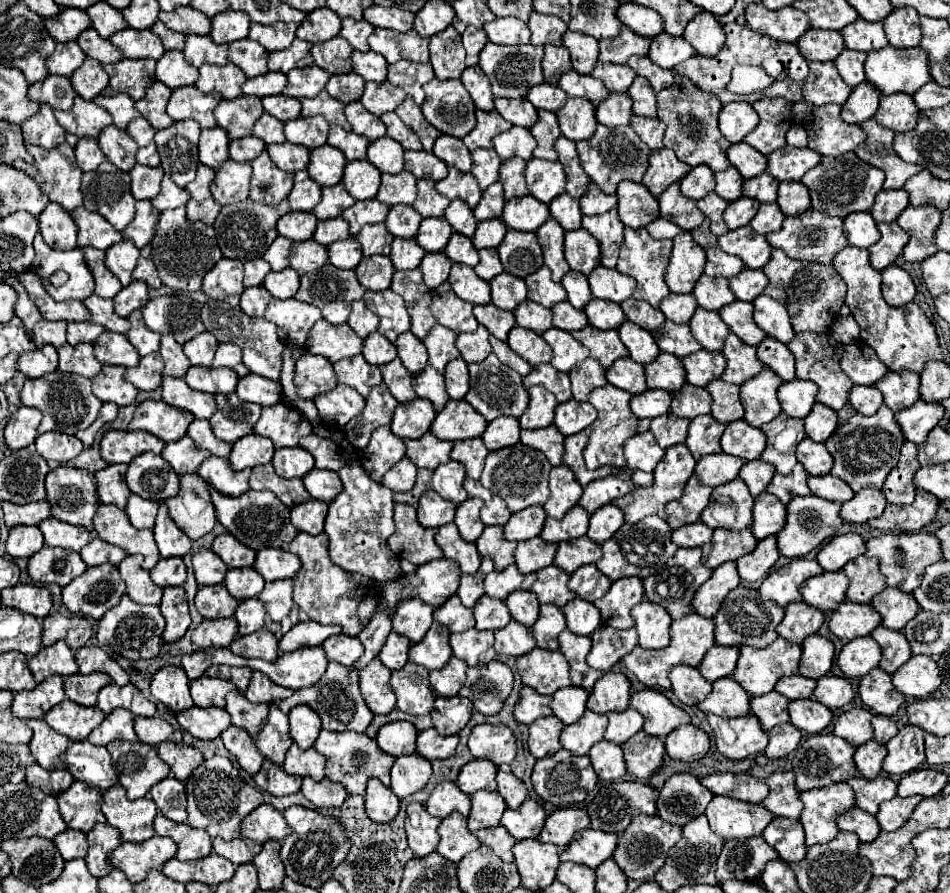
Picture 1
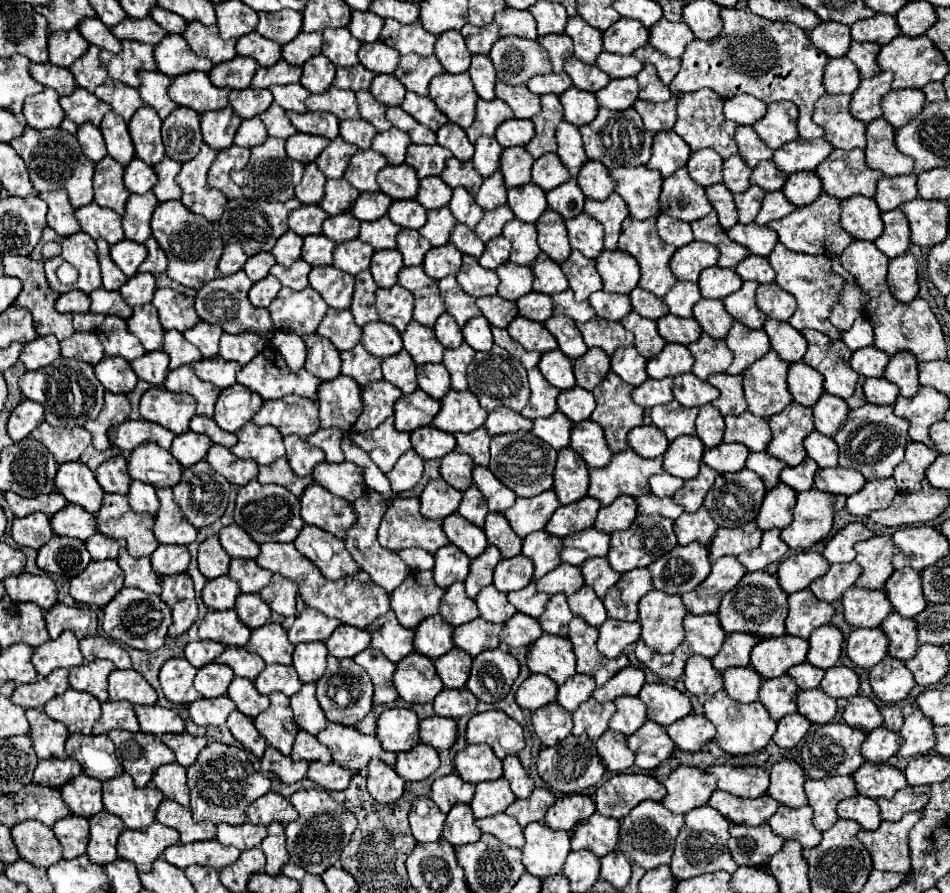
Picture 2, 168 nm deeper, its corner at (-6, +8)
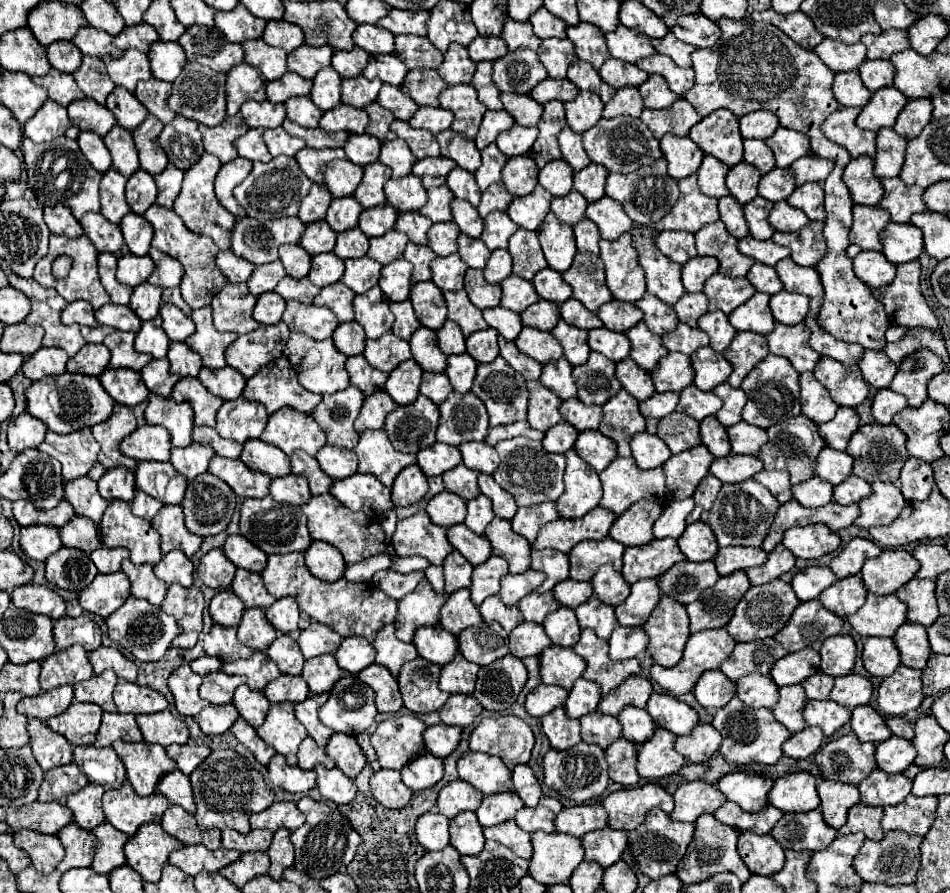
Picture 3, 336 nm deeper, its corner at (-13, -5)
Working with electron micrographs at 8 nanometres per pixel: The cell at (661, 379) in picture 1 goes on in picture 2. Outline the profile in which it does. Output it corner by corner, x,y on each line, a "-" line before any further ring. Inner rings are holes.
666,343
662,353
648,361
646,369
652,379
662,379
662,377
678,377
682,373
688,373
692,365
694,365
692,353
684,345

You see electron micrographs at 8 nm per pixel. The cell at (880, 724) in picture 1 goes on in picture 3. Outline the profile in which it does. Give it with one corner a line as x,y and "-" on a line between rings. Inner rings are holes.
889,716
889,718
885,718
885,722
887,722
887,726
893,730
893,734
895,734
895,736
901,736
901,738
913,740
915,732
913,732
911,724
909,724
905,718
895,718
895,716

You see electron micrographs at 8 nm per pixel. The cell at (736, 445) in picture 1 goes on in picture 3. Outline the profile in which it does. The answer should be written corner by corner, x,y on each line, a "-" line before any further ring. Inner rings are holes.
737,422
735,426
727,428
731,450
735,454
757,454
759,448
765,444
767,434
761,428
755,428
747,422

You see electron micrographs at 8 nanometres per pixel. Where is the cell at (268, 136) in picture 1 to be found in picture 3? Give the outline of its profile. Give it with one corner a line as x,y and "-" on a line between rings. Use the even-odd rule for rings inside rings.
281,126
279,128
271,128
271,130
265,130
263,132
263,142
267,144
271,156
295,156
301,148
305,148
305,142
295,138
295,136
289,136

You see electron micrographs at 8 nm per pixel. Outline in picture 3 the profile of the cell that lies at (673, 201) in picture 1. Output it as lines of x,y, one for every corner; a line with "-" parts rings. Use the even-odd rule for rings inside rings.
691,174
683,180
679,180
681,196
677,204
671,208
667,216
663,216
659,222
649,224
649,228
655,230
687,230
697,232
701,226
719,220
717,212
717,198
705,196
697,186
697,174

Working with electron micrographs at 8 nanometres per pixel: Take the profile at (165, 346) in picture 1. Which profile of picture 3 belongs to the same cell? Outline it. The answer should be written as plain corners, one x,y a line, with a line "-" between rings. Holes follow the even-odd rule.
171,342
169,346
169,354
167,354
169,362
171,362
171,372
183,376
197,376
201,370
201,356
197,352
193,352
185,342

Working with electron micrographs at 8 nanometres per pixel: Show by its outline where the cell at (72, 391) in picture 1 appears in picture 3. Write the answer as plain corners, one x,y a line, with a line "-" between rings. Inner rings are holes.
63,372
57,378
43,378
39,382
33,382
25,396
27,396
27,412
43,420
47,428
57,434
69,434
73,430
99,424
111,416
115,406
115,400
103,390
99,378
71,372

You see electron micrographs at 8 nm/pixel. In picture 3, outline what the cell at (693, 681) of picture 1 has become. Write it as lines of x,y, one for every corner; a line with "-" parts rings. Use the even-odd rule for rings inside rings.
707,670
697,680
693,694
703,708
723,708
735,696
735,682
731,682
721,670

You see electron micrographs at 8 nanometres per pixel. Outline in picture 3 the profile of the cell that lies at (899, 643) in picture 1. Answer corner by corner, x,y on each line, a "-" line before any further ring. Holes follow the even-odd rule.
913,622
901,624
893,640
901,652
901,662
905,666
911,666
917,670
925,668
931,648
927,640
927,630
921,624
913,624

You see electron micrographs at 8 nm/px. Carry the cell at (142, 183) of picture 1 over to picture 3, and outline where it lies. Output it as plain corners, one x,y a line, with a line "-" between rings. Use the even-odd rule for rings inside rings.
137,170
135,174
131,174
125,186
125,196
127,196
129,208
135,214
143,214
157,198
157,186
153,176
143,170

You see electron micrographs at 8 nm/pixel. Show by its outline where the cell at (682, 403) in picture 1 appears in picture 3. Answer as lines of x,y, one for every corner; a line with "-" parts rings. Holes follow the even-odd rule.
695,384
687,386
681,394
679,394
679,404
677,404
677,412
683,412
695,420
703,420
711,414
715,414
721,408
721,400
713,394
713,392
703,392
699,390

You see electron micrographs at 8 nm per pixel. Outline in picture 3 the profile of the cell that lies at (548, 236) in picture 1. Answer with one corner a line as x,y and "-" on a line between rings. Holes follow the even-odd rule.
553,212
543,218
543,224
539,228
539,244
545,252
547,264
553,270
565,272
571,266
577,252
573,228
563,224

